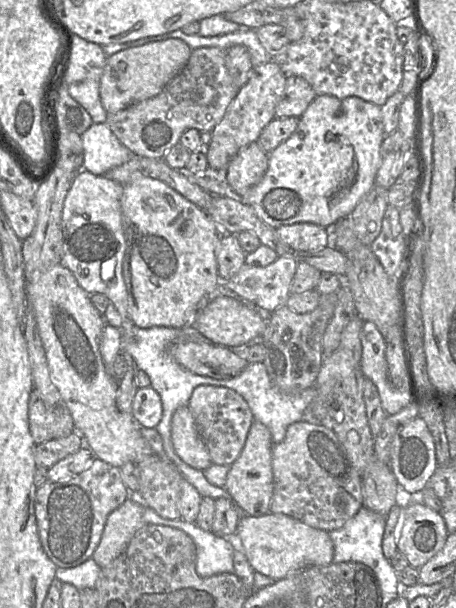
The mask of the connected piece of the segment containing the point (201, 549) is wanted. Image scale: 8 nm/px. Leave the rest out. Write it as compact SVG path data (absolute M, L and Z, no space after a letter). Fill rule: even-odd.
M145 507L143 520L145 524L169 526L188 534L196 545L196 572L199 576L206 578L220 573L234 573L235 548L227 537L204 531L195 523L181 518L165 519L149 507Z

